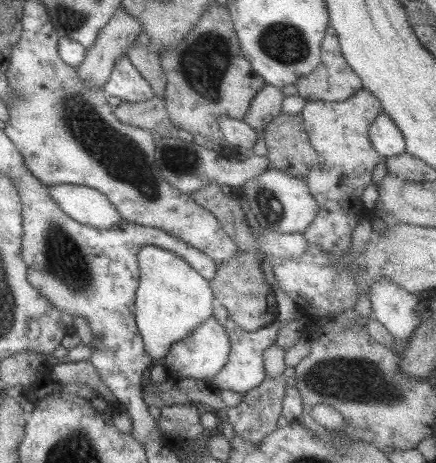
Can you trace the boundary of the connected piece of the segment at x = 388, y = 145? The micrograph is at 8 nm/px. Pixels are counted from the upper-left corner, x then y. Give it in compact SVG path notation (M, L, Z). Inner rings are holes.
M381 112L369 124L368 138L373 150L385 159L404 152L404 139L393 120Z

